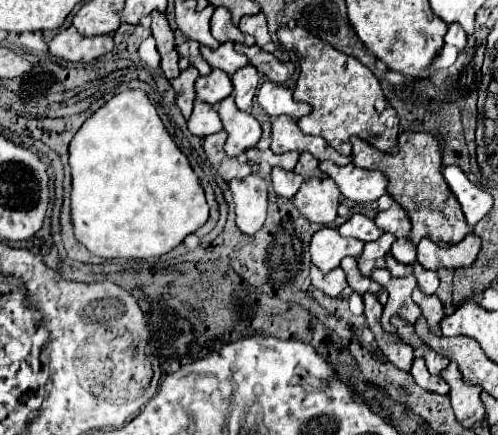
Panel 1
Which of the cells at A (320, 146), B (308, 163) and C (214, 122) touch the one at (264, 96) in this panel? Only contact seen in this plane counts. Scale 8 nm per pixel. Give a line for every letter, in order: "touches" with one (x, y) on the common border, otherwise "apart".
A: touches (285, 114)
B: apart
C: apart

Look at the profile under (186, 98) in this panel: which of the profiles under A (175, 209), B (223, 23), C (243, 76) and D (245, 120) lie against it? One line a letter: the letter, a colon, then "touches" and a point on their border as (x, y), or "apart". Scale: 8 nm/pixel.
A: apart
B: apart
C: apart
D: apart

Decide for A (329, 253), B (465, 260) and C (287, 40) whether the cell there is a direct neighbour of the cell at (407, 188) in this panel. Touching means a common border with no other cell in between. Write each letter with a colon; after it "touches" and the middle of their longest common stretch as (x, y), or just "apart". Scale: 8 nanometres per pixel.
A: apart
B: touches (439, 244)
C: touches (372, 145)

